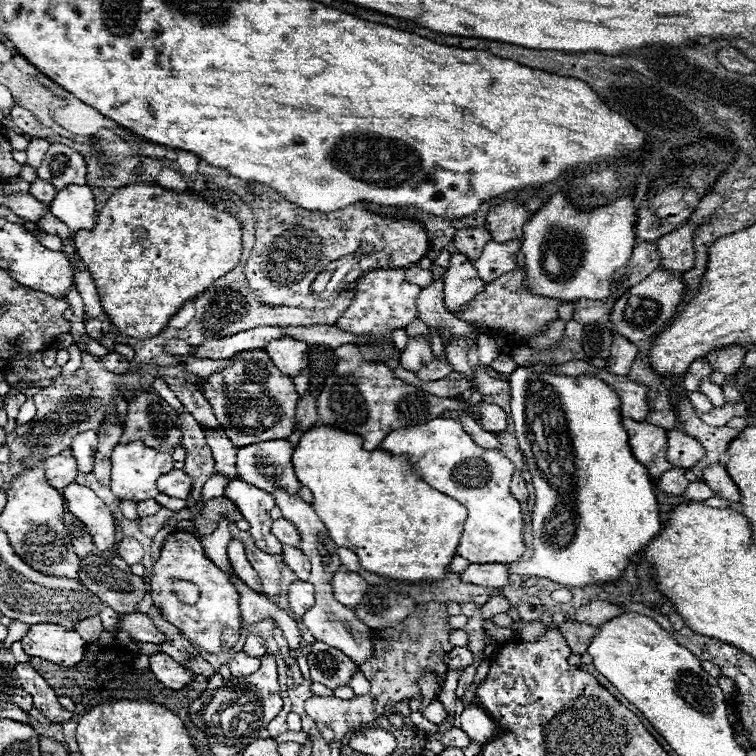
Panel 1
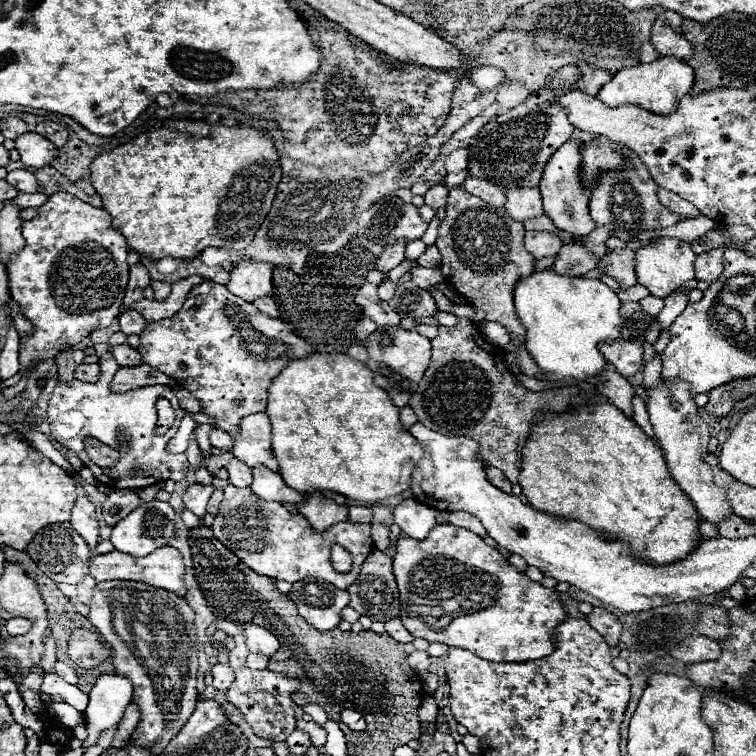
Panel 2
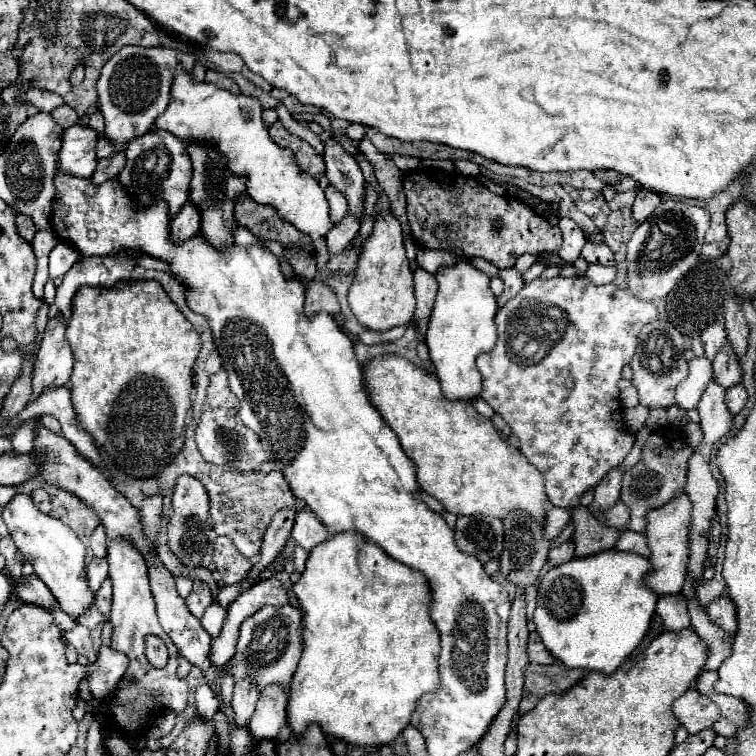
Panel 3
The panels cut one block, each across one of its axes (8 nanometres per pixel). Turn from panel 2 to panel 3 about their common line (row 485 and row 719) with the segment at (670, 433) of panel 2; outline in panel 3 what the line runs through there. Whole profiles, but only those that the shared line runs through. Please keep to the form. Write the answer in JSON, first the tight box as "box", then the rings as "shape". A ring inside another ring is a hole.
{"box":[672,688,720,734],"shape":[[[694,688],[686,690],[672,704],[672,712],[678,718],[678,722],[688,730],[688,734],[698,734],[706,728],[712,728],[712,724],[720,716],[720,710],[716,708],[716,704],[700,696]]]}

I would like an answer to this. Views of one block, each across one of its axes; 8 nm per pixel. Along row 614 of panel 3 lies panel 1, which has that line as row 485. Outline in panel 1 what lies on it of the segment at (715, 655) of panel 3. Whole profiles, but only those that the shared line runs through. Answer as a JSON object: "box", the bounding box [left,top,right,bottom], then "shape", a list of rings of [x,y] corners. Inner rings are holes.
{"box":[684,482,714,500],"shape":[[[692,482],[688,486],[688,490],[684,492],[684,498],[688,498],[688,500],[708,500],[712,496],[714,496],[714,492],[704,482]]]}

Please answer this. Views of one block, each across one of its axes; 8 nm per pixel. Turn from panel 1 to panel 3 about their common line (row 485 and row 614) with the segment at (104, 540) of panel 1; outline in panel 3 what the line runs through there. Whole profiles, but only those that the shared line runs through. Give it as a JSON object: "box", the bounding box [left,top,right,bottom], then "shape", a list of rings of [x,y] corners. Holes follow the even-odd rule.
{"box":[4,494,94,618],"shape":[[[16,494],[6,506],[4,506],[4,522],[10,530],[10,536],[18,550],[28,558],[28,562],[34,566],[34,572],[38,578],[52,590],[52,594],[58,598],[60,608],[70,614],[72,618],[78,618],[92,602],[94,594],[90,592],[86,584],[86,548],[82,540],[70,530],[64,522],[58,522],[56,518],[42,514],[32,498],[28,494]]]}

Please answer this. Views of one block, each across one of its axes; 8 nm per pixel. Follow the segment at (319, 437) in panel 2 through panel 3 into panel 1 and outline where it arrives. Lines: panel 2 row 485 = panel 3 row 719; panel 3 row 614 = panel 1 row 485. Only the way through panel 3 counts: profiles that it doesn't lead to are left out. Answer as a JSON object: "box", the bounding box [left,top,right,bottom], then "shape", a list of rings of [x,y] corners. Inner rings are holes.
{"box":[292,424,468,582],"shape":[[[316,424],[300,436],[300,442],[292,454],[292,464],[300,484],[312,490],[312,506],[326,524],[334,544],[354,550],[364,570],[404,582],[434,582],[444,578],[448,564],[456,554],[468,512],[456,500],[428,486],[414,466],[410,466],[406,456],[392,456],[380,448],[366,452],[362,448],[362,436],[348,434],[328,424]]]}

